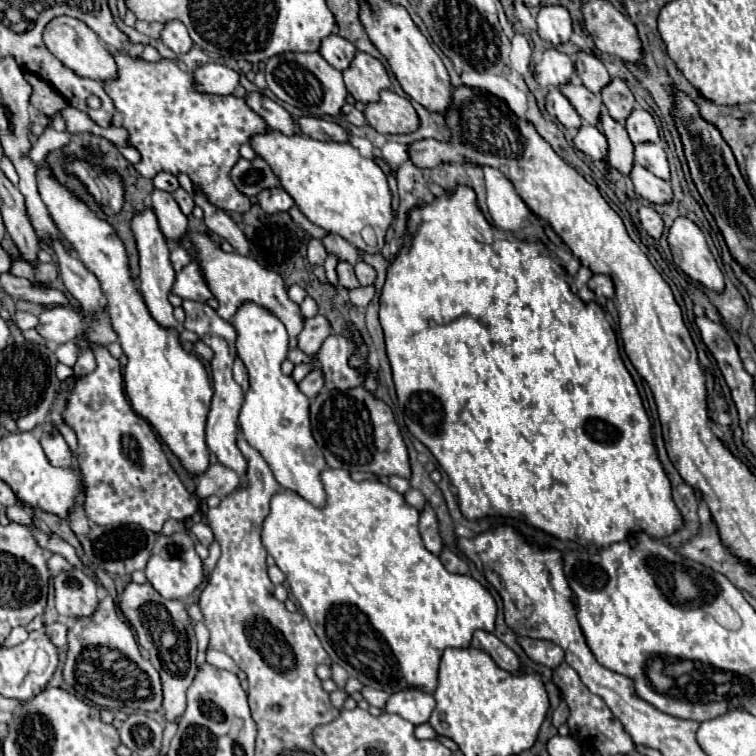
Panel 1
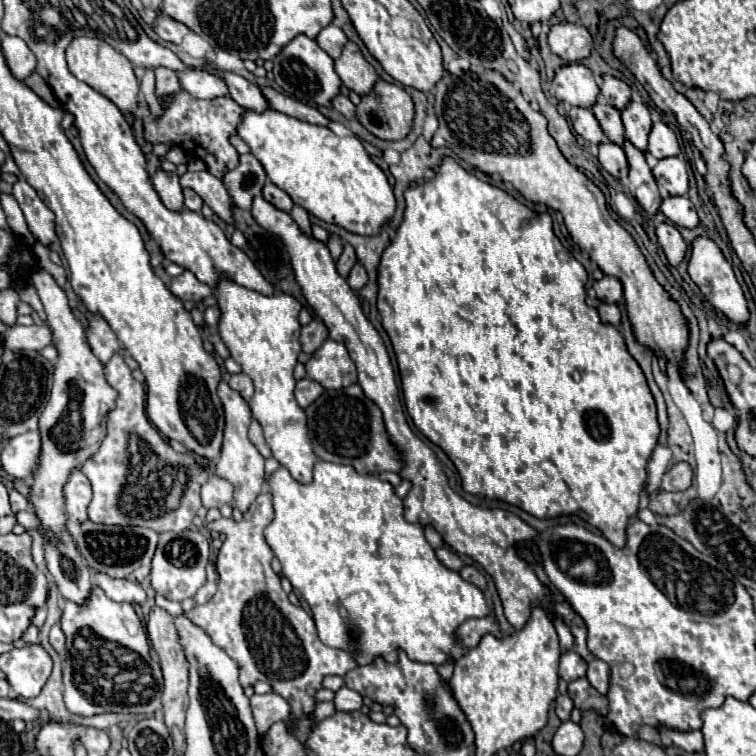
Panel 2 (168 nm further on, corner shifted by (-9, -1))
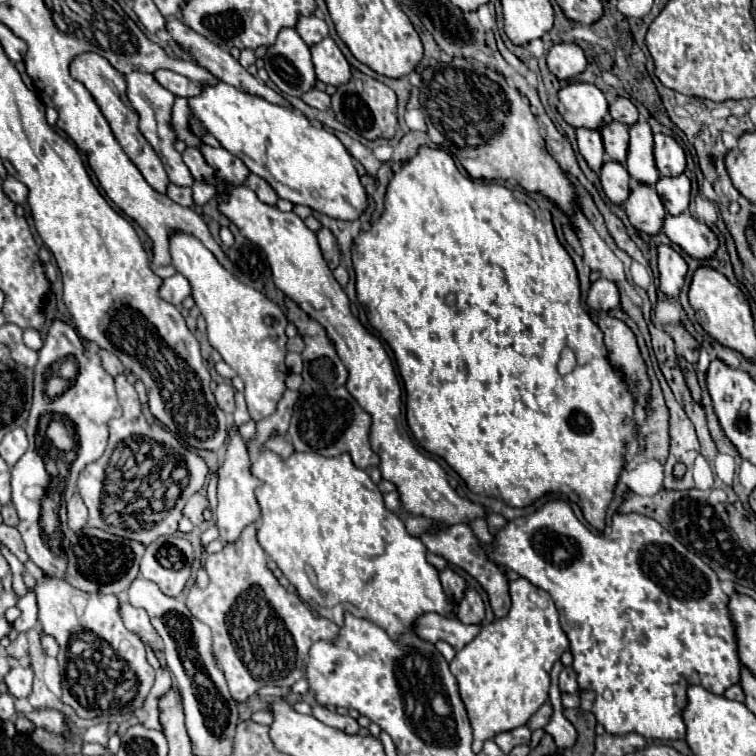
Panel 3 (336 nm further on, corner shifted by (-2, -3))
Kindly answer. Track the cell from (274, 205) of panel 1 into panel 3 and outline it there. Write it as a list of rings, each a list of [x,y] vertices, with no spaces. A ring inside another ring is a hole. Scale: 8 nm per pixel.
[[[249,173],[245,185],[249,185],[263,203],[273,203],[273,205],[275,205],[277,199],[279,199],[277,193],[271,189],[271,185],[269,185],[263,177],[259,177],[259,175],[255,175],[255,173]]]

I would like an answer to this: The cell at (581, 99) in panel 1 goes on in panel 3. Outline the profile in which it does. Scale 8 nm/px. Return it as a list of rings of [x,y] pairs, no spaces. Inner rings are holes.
[[[609,121],[609,127],[601,131],[601,137],[609,159],[625,165],[627,151],[629,151],[629,127],[621,127],[621,123],[617,121]]]

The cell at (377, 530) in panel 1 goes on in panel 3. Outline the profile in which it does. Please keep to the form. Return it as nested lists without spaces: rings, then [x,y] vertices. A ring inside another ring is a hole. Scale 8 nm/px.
[[[263,449],[257,459],[251,463],[249,467],[251,475],[255,475],[257,479],[263,481],[263,485],[257,487],[257,501],[259,501],[259,507],[261,507],[261,525],[259,525],[259,531],[257,531],[257,539],[259,539],[259,545],[265,549],[265,553],[277,563],[277,567],[283,571],[283,575],[289,579],[289,583],[297,589],[299,597],[313,609],[317,611],[321,617],[337,623],[341,627],[341,619],[345,615],[345,611],[349,611],[351,615],[359,617],[359,619],[369,619],[373,623],[377,623],[379,627],[387,629],[389,635],[401,635],[401,633],[407,633],[411,631],[411,625],[413,625],[413,619],[421,617],[423,613],[439,613],[439,615],[445,615],[445,617],[451,617],[453,615],[453,603],[451,599],[443,593],[443,587],[441,587],[441,581],[439,581],[439,575],[437,575],[437,569],[431,567],[425,559],[425,545],[417,539],[417,537],[411,537],[405,529],[405,523],[401,521],[401,517],[397,513],[391,513],[385,505],[383,505],[383,495],[379,491],[379,487],[371,481],[371,477],[367,475],[367,471],[359,469],[353,465],[351,461],[351,455],[349,453],[341,453],[337,457],[323,457],[323,455],[317,455],[317,453],[299,453],[299,451],[293,451],[287,459],[281,459],[281,455],[277,455],[275,451],[269,451],[269,449]]]

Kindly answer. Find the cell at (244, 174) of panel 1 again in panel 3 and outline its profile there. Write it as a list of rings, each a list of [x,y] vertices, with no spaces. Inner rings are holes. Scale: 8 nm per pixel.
[[[203,145],[201,153],[209,159],[209,163],[213,163],[213,167],[217,167],[217,175],[221,175],[221,179],[229,179],[229,183],[245,183],[249,169],[239,157],[231,155],[227,149],[209,145]]]

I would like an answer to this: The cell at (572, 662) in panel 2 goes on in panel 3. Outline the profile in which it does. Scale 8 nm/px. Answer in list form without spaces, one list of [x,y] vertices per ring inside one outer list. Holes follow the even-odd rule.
[[[565,667],[559,675],[559,689],[561,693],[579,693],[579,685],[577,685],[577,677],[575,671],[571,667]]]

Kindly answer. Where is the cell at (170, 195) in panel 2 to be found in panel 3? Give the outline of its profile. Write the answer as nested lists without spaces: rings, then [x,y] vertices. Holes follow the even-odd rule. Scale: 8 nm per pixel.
[[[81,53],[81,55],[77,55],[75,61],[71,63],[71,75],[79,83],[83,83],[85,89],[93,95],[97,107],[101,109],[101,113],[109,121],[115,139],[119,141],[119,145],[123,147],[123,151],[129,155],[129,159],[135,163],[135,167],[141,171],[141,175],[145,177],[145,181],[153,189],[157,189],[159,193],[165,193],[169,179],[165,175],[165,169],[161,167],[161,159],[157,159],[157,153],[153,151],[153,147],[147,143],[147,139],[137,129],[139,115],[137,115],[135,109],[129,107],[129,99],[127,99],[127,93],[125,93],[125,79],[123,79],[123,75],[117,69],[113,69],[111,63],[105,57],[97,55],[97,53]]]

